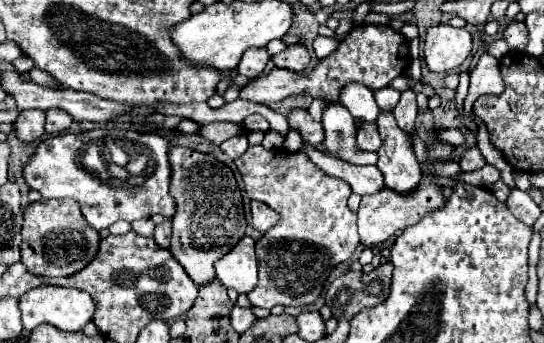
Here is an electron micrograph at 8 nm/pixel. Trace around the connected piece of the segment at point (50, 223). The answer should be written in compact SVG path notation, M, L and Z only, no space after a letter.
M40 199L26 207L22 225L22 263L34 275L66 277L84 269L96 255L100 235L94 227L88 227L80 207L74 199Z

